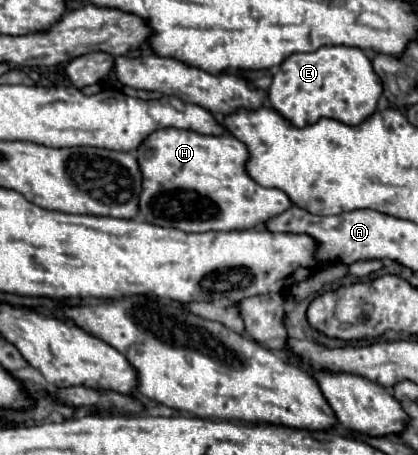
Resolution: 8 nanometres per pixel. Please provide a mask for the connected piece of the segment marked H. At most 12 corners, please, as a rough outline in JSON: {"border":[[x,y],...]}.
{"border":[[157,129],[135,151],[139,215],[187,233],[291,207],[233,135]]}

